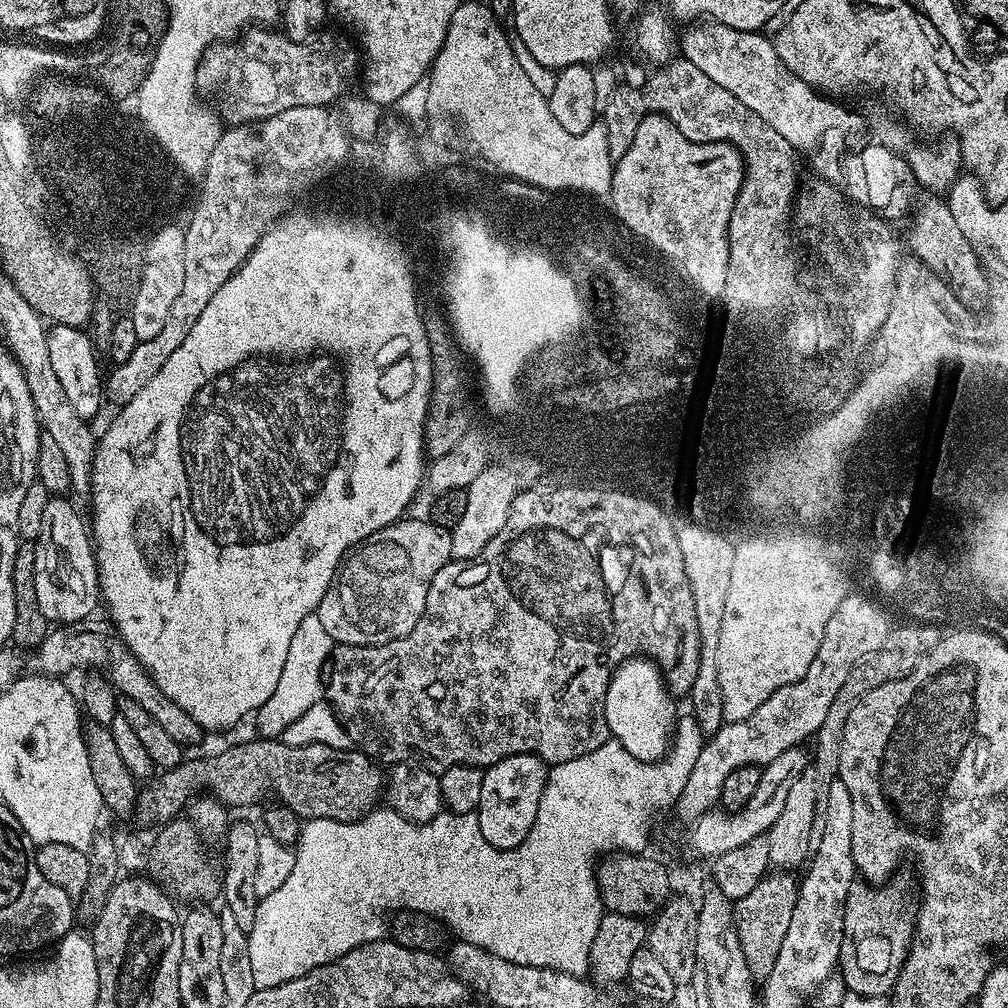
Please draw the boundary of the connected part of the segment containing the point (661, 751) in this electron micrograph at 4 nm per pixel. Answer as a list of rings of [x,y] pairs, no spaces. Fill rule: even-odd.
[[[647,658],[625,660],[624,663],[616,667],[604,695],[604,717],[608,723],[608,731],[615,739],[619,740],[621,746],[631,756],[642,762],[655,762],[665,759],[674,739],[674,729],[678,719],[675,703],[677,704],[677,701],[672,693],[668,691],[668,685],[665,684],[660,669],[651,660]]]

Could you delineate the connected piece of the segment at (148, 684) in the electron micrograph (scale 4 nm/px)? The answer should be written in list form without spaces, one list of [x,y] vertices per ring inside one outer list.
[[[89,618],[80,620],[76,624],[56,626],[49,631],[48,636],[31,653],[32,664],[37,673],[45,676],[59,677],[60,672],[68,672],[71,668],[97,668],[97,673],[103,674],[110,681],[113,688],[121,697],[138,702],[174,742],[181,746],[192,744],[202,734],[202,728],[196,724],[186,710],[178,706],[178,702],[170,702],[166,694],[156,685],[156,679],[140,665],[138,658],[128,649],[126,641],[120,636],[117,625],[111,619],[96,620]]]

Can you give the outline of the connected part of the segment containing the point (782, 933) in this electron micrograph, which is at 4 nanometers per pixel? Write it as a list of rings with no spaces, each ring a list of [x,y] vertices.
[[[788,870],[769,871],[758,886],[746,894],[746,898],[738,898],[732,905],[738,942],[742,942],[753,977],[760,982],[768,977],[770,970],[774,970],[774,958],[778,958],[778,950],[782,950],[782,938],[786,938],[790,914],[794,914],[794,906],[798,902],[800,880],[792,876],[795,875]]]

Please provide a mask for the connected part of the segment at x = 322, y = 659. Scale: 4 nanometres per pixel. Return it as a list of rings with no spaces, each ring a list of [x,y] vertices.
[[[315,614],[302,618],[298,622],[298,630],[290,641],[290,651],[286,654],[286,662],[282,664],[282,678],[278,678],[278,686],[274,694],[262,702],[260,709],[254,713],[256,728],[261,737],[283,737],[286,726],[290,722],[298,722],[310,706],[321,703],[326,696],[326,688],[322,681],[326,676],[326,665],[329,663],[334,641],[322,627],[322,622]]]

